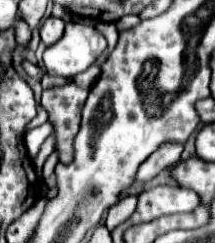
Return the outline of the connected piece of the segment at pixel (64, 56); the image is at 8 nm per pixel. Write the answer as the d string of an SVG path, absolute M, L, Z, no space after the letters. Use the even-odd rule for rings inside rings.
M69 22L63 38L43 52L45 70L51 76L73 78L75 74L85 72L105 50L105 46L107 42L95 26Z

